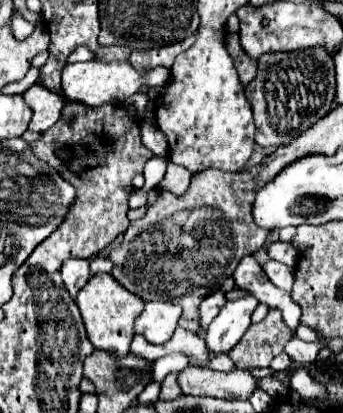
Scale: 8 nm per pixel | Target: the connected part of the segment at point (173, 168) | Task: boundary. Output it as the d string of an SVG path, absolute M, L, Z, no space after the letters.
M168 162L168 172L162 180L162 186L174 194L184 194L190 186L190 172L184 170L184 166L176 166L174 162Z

